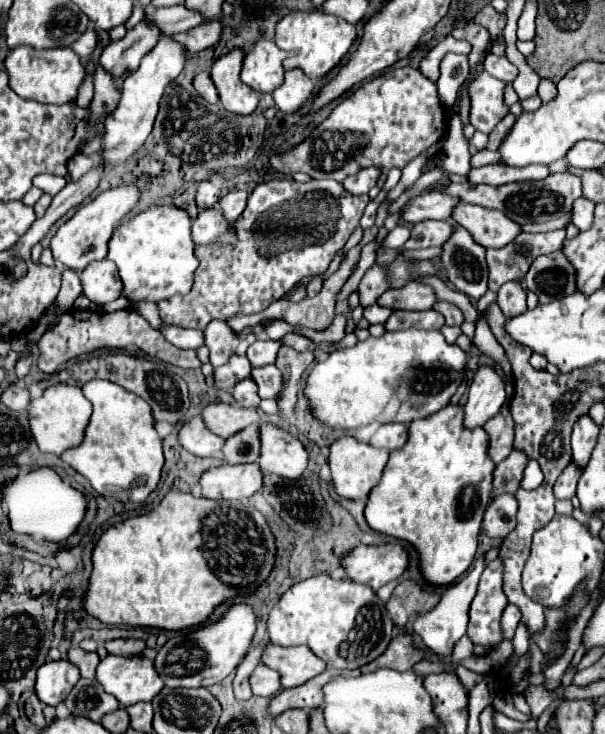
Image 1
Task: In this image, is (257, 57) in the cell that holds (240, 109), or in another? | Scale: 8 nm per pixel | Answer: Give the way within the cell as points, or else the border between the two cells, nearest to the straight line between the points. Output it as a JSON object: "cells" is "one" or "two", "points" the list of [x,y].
{"cells":"two","points":[[244,50],[244,59],[242,62],[242,69],[240,72],[241,81],[244,84],[249,85],[249,87],[256,89],[261,94]]}

